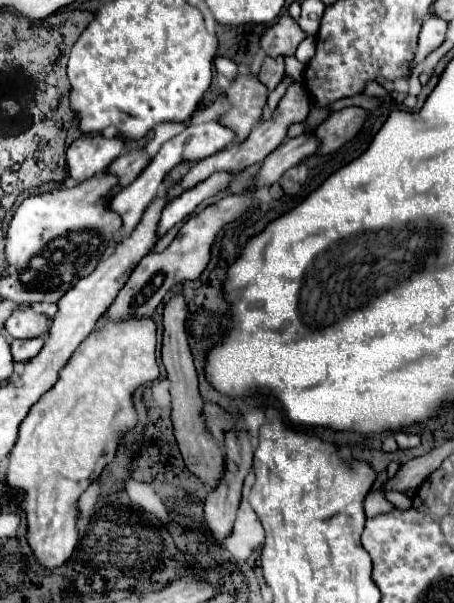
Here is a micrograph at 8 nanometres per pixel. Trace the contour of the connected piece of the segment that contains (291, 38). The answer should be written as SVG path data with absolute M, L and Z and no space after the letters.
M280 16L278 22L268 28L260 40L264 52L272 58L294 56L298 44L306 38L306 32L290 16Z

